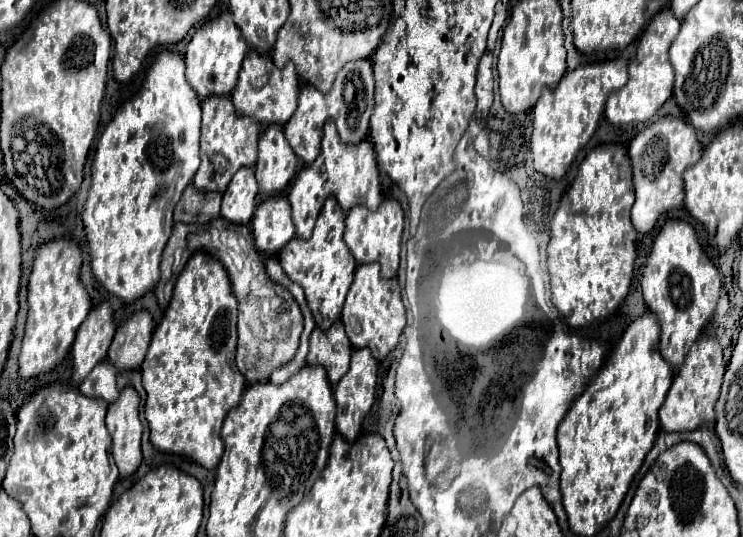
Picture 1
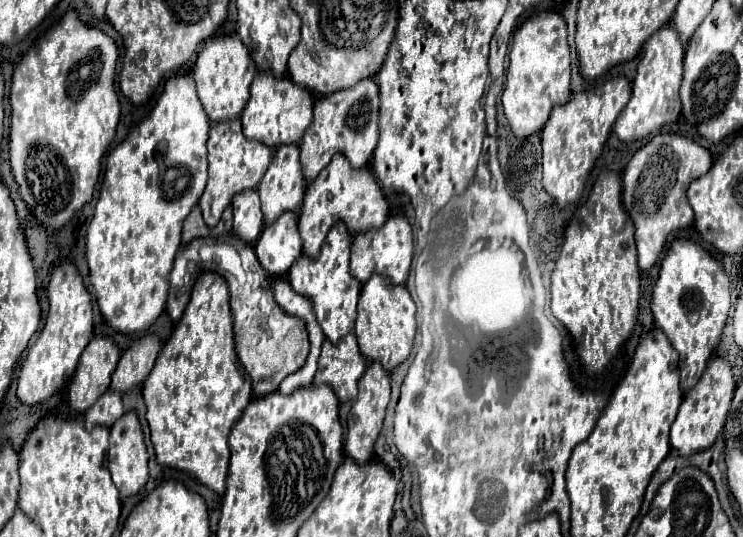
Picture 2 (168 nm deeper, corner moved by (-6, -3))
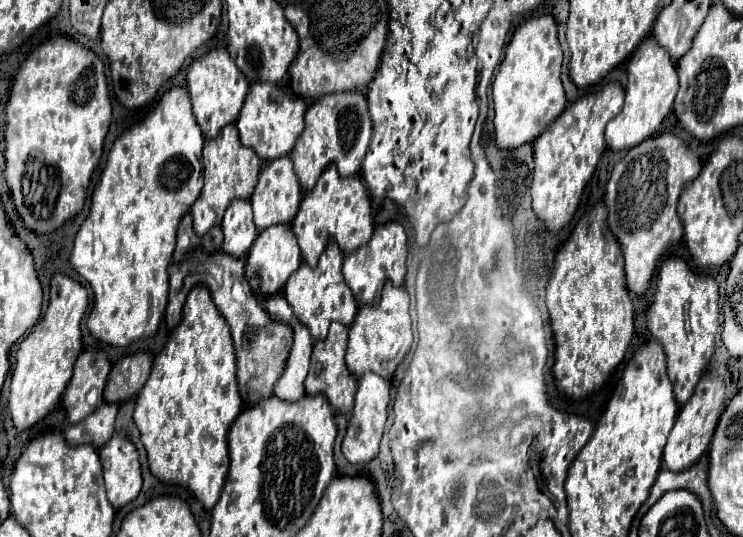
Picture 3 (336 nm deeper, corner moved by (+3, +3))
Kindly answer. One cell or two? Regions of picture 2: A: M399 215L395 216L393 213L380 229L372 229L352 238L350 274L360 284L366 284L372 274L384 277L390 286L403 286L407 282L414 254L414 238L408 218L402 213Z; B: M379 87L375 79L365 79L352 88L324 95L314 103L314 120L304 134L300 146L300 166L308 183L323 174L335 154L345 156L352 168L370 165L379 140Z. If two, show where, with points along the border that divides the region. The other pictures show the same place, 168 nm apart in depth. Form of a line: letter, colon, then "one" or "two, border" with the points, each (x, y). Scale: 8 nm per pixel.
A: one
B: one

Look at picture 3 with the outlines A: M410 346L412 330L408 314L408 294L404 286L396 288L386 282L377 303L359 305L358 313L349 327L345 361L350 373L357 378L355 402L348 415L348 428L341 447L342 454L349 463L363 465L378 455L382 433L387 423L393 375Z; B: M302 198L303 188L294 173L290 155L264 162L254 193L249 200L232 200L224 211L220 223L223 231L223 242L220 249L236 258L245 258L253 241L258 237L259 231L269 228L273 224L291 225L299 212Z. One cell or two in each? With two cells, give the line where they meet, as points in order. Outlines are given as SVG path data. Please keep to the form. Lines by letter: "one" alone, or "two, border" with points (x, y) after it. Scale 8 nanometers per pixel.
A: two, border (357, 379), (369, 370), (381, 375), (390, 382)
B: two, border (249, 200), (252, 221), (258, 231)

